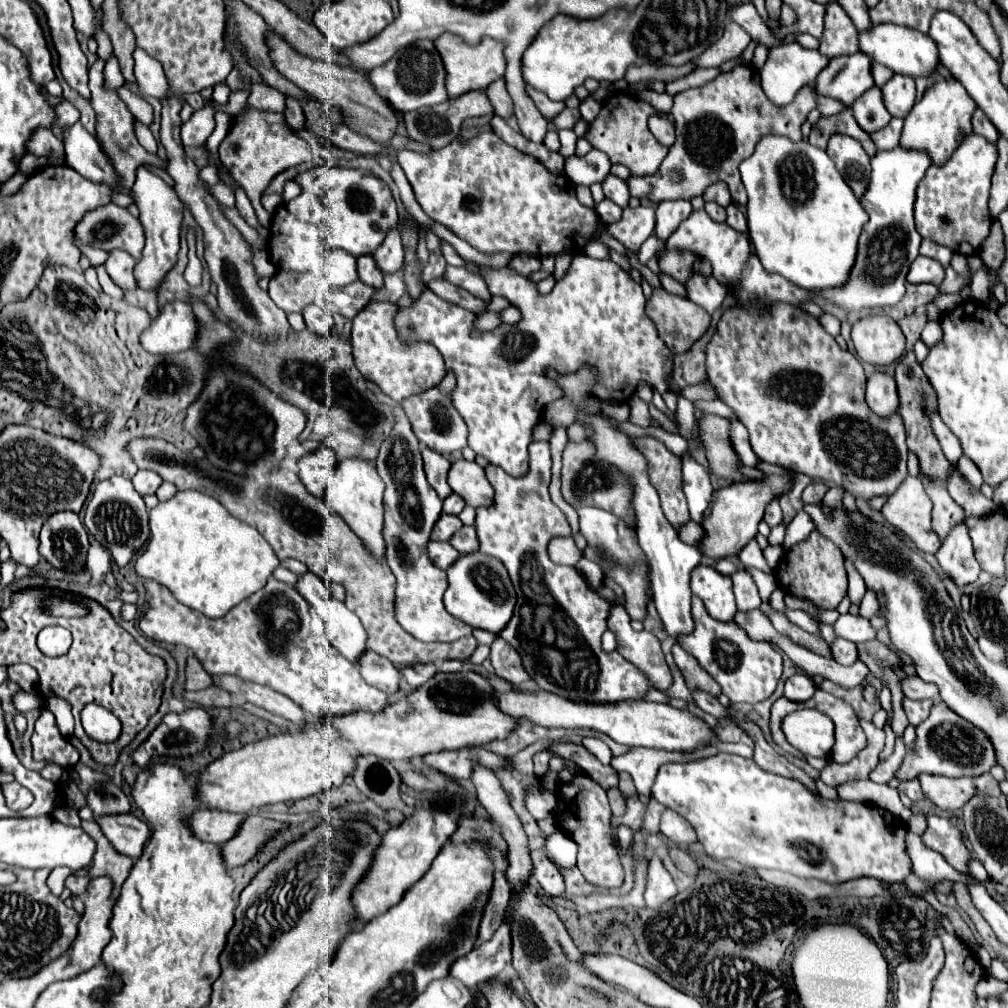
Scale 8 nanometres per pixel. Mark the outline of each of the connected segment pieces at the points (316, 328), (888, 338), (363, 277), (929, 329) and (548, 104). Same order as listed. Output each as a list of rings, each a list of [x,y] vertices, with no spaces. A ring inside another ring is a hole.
[[[309,304],[303,308],[303,320],[309,332],[319,334],[319,336],[331,336],[333,332],[333,318],[325,314],[319,306]]]
[[[889,316],[861,318],[851,330],[853,344],[863,362],[885,366],[903,356],[905,336],[895,320]]]
[[[359,256],[357,258],[357,266],[359,266],[359,280],[365,284],[371,284],[373,288],[381,288],[383,286],[383,272],[379,270],[379,266],[375,264],[373,256]]]
[[[927,322],[927,326],[921,332],[921,340],[925,342],[925,346],[939,342],[939,338],[941,338],[941,328],[935,322]]]
[[[527,86],[527,92],[529,92],[529,96],[535,100],[539,112],[541,112],[545,118],[553,118],[555,114],[559,114],[559,112],[565,108],[565,102],[549,100],[549,98],[547,98],[543,92],[539,92],[539,90],[533,90],[533,88]]]

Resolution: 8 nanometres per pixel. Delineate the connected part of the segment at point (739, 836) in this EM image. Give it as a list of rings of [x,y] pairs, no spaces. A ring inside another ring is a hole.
[[[719,752],[691,762],[663,764],[657,772],[651,796],[681,814],[697,832],[697,840],[705,846],[707,854],[717,862],[731,858],[743,866],[781,870],[799,878],[817,878],[831,884],[861,876],[901,882],[911,868],[911,860],[905,852],[907,822],[903,824],[903,820],[879,806],[871,808],[863,802],[829,802],[817,798],[801,782],[765,772],[753,760],[737,754]]]

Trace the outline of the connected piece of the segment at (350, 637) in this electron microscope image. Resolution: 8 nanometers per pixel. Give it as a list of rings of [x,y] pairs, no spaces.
[[[307,570],[305,574],[301,574],[301,576],[297,578],[295,588],[299,590],[299,594],[307,600],[307,604],[309,604],[309,606],[321,616],[321,620],[325,622],[325,632],[327,632],[329,642],[331,642],[347,660],[357,662],[357,658],[363,654],[363,650],[367,650],[367,646],[365,646],[367,632],[363,630],[359,618],[357,618],[351,610],[347,610],[343,602],[339,602],[337,598],[333,598],[331,592],[329,592],[329,588],[327,588],[327,584],[323,582],[323,578],[317,576],[317,574],[313,574],[311,570]]]

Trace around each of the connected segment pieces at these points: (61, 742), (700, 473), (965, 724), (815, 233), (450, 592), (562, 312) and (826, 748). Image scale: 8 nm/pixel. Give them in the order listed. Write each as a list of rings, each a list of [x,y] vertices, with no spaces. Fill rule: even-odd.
[[[44,707],[41,710],[37,722],[35,722],[35,732],[31,738],[33,744],[33,758],[35,760],[45,760],[45,762],[55,762],[59,766],[75,766],[79,760],[77,750],[71,746],[67,738],[61,736],[55,716]]]
[[[683,454],[683,492],[687,496],[691,518],[701,522],[703,512],[711,504],[713,486],[709,482],[709,472],[697,464],[691,454]]]
[[[939,702],[933,706],[931,716],[917,726],[917,742],[915,752],[907,754],[901,768],[897,770],[899,780],[917,778],[919,774],[943,774],[951,778],[959,776],[981,776],[989,772],[993,766],[997,766],[995,748],[989,740],[989,736],[973,726],[969,720],[961,718],[957,712],[953,712],[945,702]]]
[[[763,136],[753,156],[741,162],[739,172],[749,196],[749,236],[763,268],[807,290],[843,284],[855,262],[857,238],[867,222],[867,212],[827,152],[805,140],[791,142],[785,136]]]
[[[473,552],[473,554],[461,556],[447,570],[447,574],[449,574],[449,588],[445,592],[447,612],[473,628],[501,632],[501,628],[505,628],[505,624],[511,620],[515,600],[517,600],[507,568],[503,568],[503,564],[499,560],[493,560],[491,556]]]
[[[573,256],[573,262],[565,276],[555,282],[549,294],[539,294],[535,284],[525,276],[511,270],[485,270],[485,282],[493,296],[503,296],[509,304],[521,310],[521,322],[499,324],[495,330],[485,334],[475,334],[471,324],[475,316],[447,300],[441,300],[431,290],[423,292],[415,306],[403,308],[397,322],[397,332],[403,340],[425,340],[433,344],[445,358],[447,370],[457,374],[457,388],[453,394],[455,408],[469,426],[469,448],[479,456],[485,456],[491,464],[501,466],[511,476],[523,476],[527,472],[527,446],[531,442],[531,430],[539,422],[543,406],[561,398],[561,390],[555,382],[545,378],[545,368],[555,368],[561,374],[575,372],[583,362],[591,362],[599,370],[599,398],[617,398],[625,402],[633,396],[637,384],[647,380],[647,384],[661,394],[667,392],[667,380],[673,374],[673,354],[659,338],[659,332],[645,314],[645,296],[641,286],[631,278],[629,272],[619,268],[613,260],[595,260],[589,256]],[[533,320],[547,320],[551,324],[539,324]]]
[[[797,710],[783,718],[781,730],[791,746],[807,756],[825,758],[835,743],[833,721],[819,710]]]

